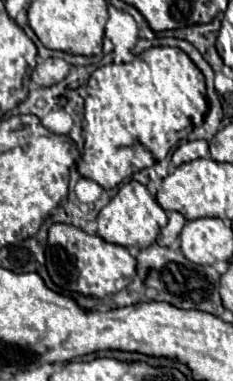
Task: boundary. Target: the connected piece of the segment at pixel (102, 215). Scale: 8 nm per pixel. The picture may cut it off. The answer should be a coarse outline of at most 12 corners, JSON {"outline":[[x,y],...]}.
{"outline":[[128,181],[98,213],[98,235],[146,249],[168,215]]}

